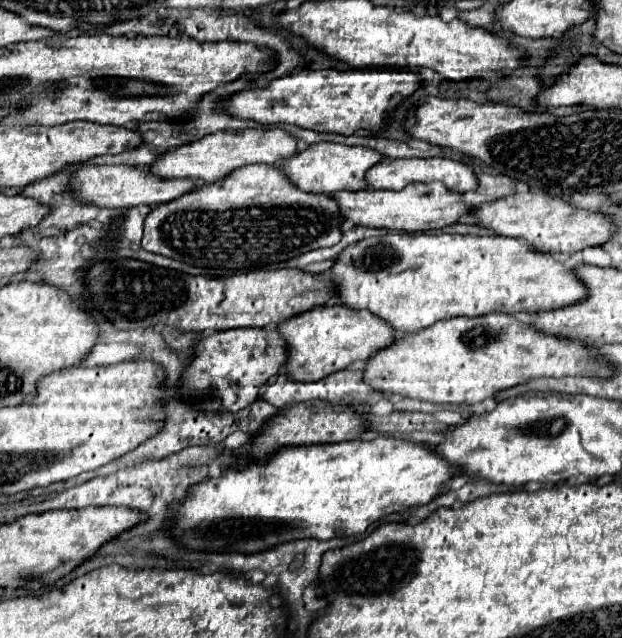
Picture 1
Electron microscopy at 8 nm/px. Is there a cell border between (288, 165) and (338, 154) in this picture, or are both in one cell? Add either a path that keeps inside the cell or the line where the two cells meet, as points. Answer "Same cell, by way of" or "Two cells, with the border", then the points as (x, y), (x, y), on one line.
Same cell, by way of (331, 148)

